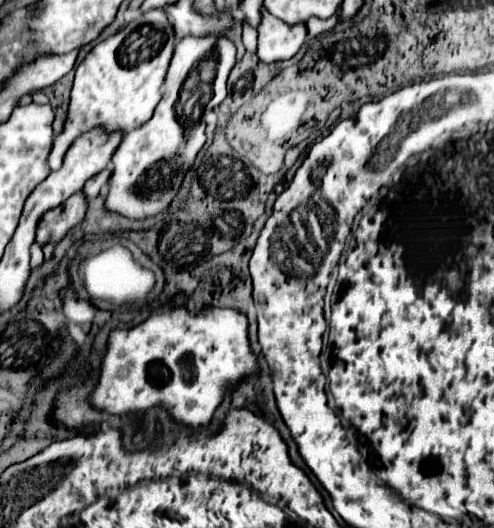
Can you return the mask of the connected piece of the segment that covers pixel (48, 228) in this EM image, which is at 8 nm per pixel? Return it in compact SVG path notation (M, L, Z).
M75 193L63 205L47 211L37 225L39 247L47 243L57 245L59 241L63 241L63 237L85 219L85 209L87 209L87 201L83 193Z

